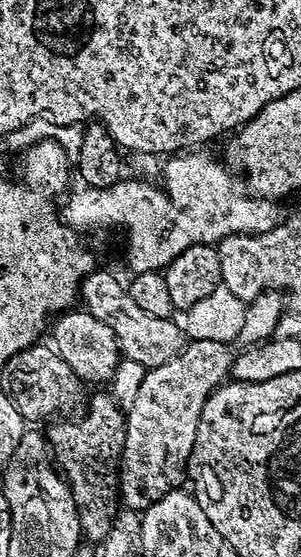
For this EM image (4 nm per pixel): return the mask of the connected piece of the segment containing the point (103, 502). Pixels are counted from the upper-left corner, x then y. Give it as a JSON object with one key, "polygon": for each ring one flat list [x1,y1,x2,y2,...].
{"polygon":[[104,393,104,395,94,394,87,400,87,408,83,414,79,416,75,421,56,421,51,424,52,428,47,428,46,434,48,437,48,446,52,449,54,456,54,462,61,475,64,476,68,481,68,488,72,491,72,496,76,502,76,512,80,514,80,529,85,540,96,539,96,541,103,541,104,538,110,533,112,528,112,522,116,519,118,514,118,472,120,470,120,456,124,454,124,442,126,441,126,429,128,424,126,422,126,411,125,408,121,407,115,399,112,398,111,394]]}

